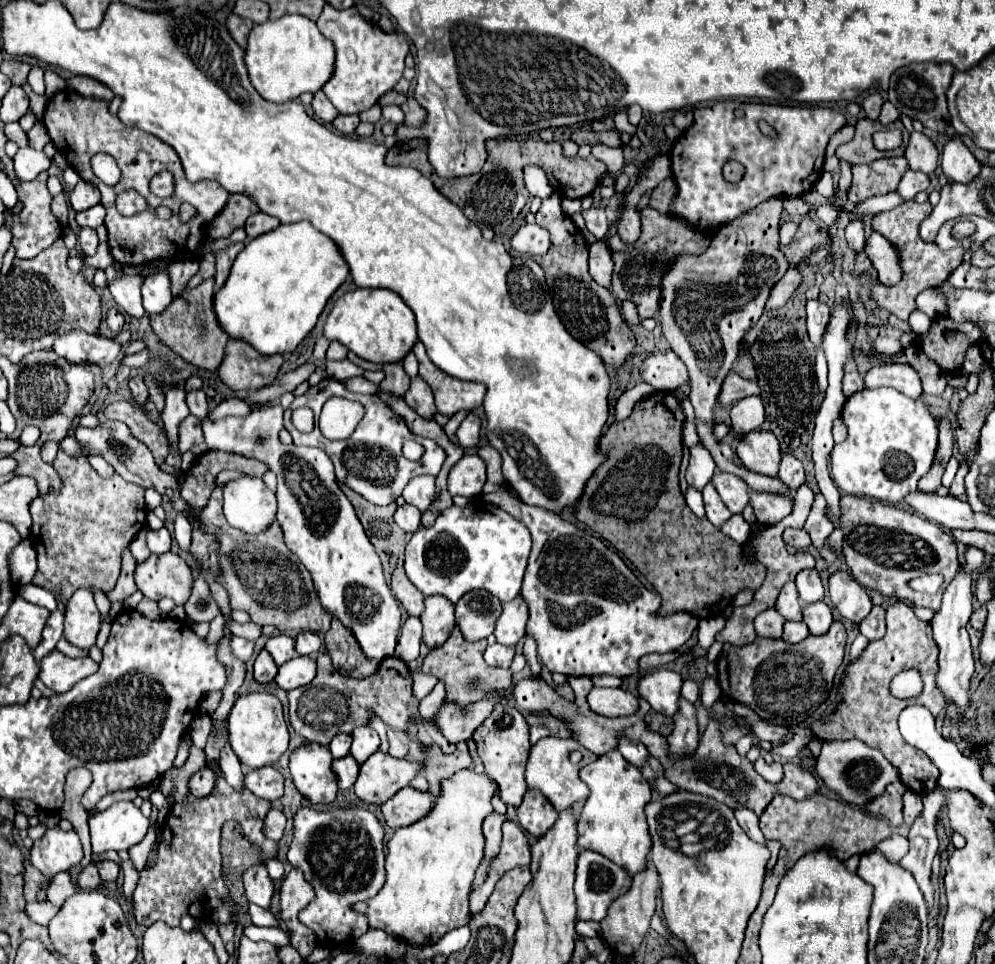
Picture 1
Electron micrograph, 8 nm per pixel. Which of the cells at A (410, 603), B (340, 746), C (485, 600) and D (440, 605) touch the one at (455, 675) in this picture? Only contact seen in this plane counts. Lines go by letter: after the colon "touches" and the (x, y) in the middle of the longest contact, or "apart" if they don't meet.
A: apart
B: apart
C: touches (466, 639)
D: touches (445, 641)

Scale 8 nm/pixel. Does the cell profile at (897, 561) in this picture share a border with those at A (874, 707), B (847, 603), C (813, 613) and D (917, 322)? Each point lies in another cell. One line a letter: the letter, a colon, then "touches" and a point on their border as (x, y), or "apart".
A: touches (903, 601)
B: touches (857, 581)
C: apart
D: apart

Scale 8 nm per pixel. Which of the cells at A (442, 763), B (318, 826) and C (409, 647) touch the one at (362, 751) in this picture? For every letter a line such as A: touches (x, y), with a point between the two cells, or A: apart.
A: apart
B: apart
C: apart

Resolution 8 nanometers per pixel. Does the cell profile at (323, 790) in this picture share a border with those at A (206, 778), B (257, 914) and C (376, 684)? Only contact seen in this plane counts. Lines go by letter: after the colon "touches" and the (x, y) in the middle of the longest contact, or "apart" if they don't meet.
A: apart
B: apart
C: touches (316, 742)

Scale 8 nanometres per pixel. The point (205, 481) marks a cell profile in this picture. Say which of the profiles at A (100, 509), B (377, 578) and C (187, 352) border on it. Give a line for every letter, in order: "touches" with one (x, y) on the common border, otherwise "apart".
A: apart
B: touches (241, 455)
C: apart

